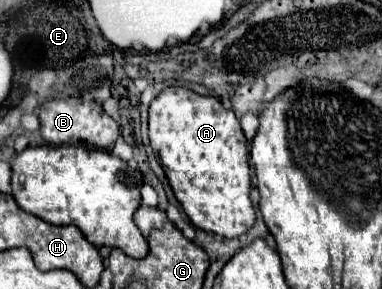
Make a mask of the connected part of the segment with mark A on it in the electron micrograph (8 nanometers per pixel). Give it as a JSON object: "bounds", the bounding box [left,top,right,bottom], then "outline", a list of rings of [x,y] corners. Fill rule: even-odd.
{"bounds":[149,87,255,239],"outline":[[[185,87],[163,89],[149,107],[149,141],[153,151],[159,155],[169,185],[187,213],[189,221],[207,233],[221,235],[225,239],[247,233],[255,223],[255,207],[249,199],[251,191],[251,167],[249,167],[249,145],[239,127],[239,119],[233,111],[227,111],[219,99],[197,95]]]}

